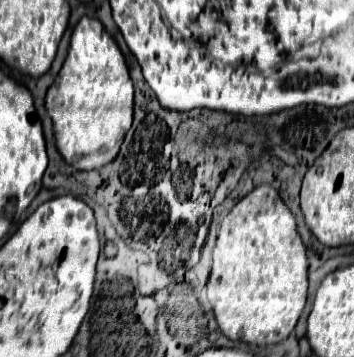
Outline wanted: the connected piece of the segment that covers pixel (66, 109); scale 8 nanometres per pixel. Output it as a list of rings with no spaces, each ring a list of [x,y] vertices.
[[[84,16],[72,32],[66,60],[44,98],[46,112],[50,114],[54,124],[54,144],[62,154],[62,158],[70,166],[76,166],[78,170],[96,170],[112,162],[122,146],[126,132],[132,126],[132,96],[134,96],[132,80],[128,76],[128,66],[118,44],[114,42],[112,36],[106,34],[100,20]]]

